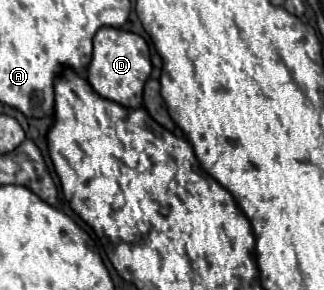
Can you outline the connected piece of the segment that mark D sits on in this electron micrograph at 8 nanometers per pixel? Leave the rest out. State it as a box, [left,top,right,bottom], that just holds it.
[87,28,151,108]

